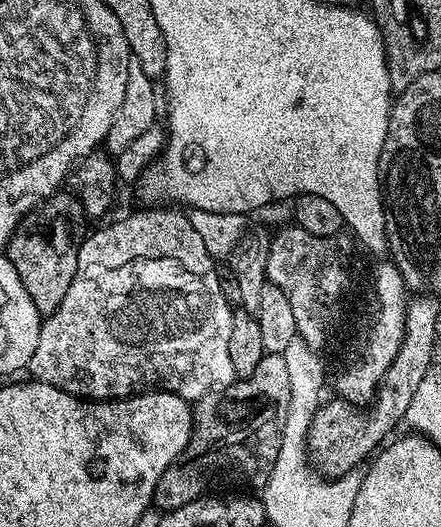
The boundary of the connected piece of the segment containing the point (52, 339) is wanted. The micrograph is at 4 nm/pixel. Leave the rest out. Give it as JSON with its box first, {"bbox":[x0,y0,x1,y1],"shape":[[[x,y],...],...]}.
{"bbox":[27,217,238,401],"shape":[[[119,217],[114,218],[112,221],[107,223],[106,227],[99,228],[94,235],[89,235],[85,240],[83,238],[80,240],[77,249],[77,268],[75,269],[75,277],[71,281],[71,289],[67,289],[67,297],[63,297],[63,301],[59,305],[59,309],[55,309],[55,313],[53,315],[44,316],[41,324],[41,332],[39,333],[39,345],[35,345],[35,353],[31,353],[31,361],[29,362],[29,366],[27,368],[28,374],[33,374],[30,376],[32,376],[32,378],[38,383],[55,385],[55,389],[63,389],[67,393],[77,395],[81,399],[127,399],[131,395],[140,395],[142,391],[154,390],[170,391],[171,393],[175,393],[184,399],[196,401],[202,399],[202,397],[204,397],[204,395],[207,393],[211,393],[212,391],[221,391],[227,385],[231,385],[238,378],[238,376],[235,373],[235,365],[231,365],[231,353],[229,350],[227,350],[227,341],[231,341],[231,321],[233,320],[234,308],[232,306],[229,307],[228,301],[225,300],[225,291],[223,288],[221,288],[221,279],[219,276],[217,276],[217,267],[218,264],[207,253],[207,245],[202,245],[201,279],[185,279],[185,287],[181,287],[181,281],[179,281],[179,287],[175,287],[175,283],[173,283],[173,285],[169,285],[169,287],[163,287],[163,289],[119,289],[119,275],[121,275],[121,273],[119,273]]]}

